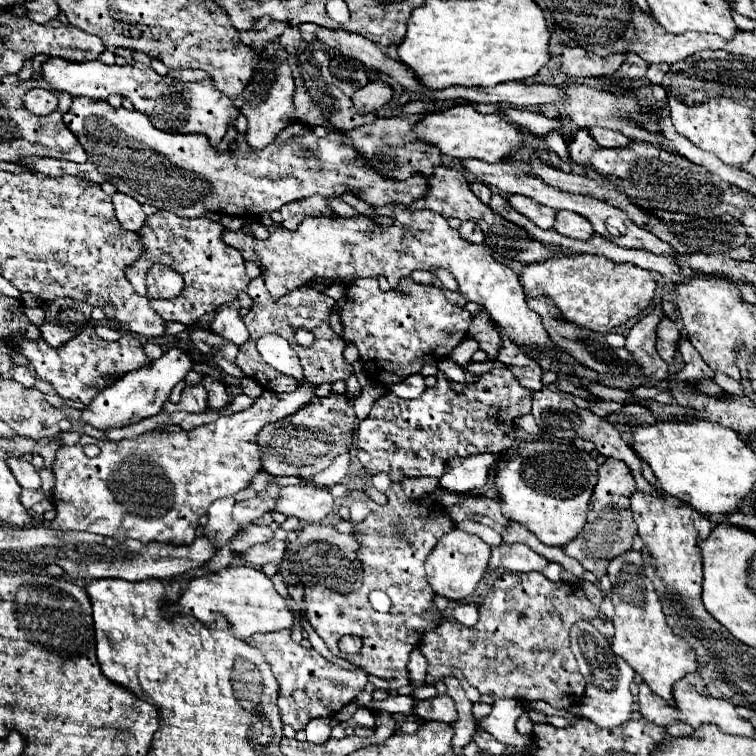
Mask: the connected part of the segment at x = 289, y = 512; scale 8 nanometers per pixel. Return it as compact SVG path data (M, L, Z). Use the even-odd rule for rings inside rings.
M285 486L275 510L285 516L297 516L305 522L321 522L335 506L335 498L327 490L311 486Z

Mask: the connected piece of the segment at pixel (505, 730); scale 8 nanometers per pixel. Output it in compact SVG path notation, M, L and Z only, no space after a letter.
M497 700L493 704L493 712L483 718L479 726L503 744L517 746L521 752L533 752L535 744L531 742L531 736L523 736L515 730L515 722L523 712L525 708L517 700Z

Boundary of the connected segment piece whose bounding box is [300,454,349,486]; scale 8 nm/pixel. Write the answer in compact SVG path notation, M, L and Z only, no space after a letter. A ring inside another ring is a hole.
M341 454L333 460L333 464L313 476L308 478L300 477L303 481L309 484L315 484L315 486L333 486L333 484L339 484L343 482L343 478L349 474L349 454Z

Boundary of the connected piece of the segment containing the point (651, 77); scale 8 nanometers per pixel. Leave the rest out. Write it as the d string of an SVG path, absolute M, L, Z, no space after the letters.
M651 64L645 78L649 84L661 84L663 76L669 72L669 64Z

